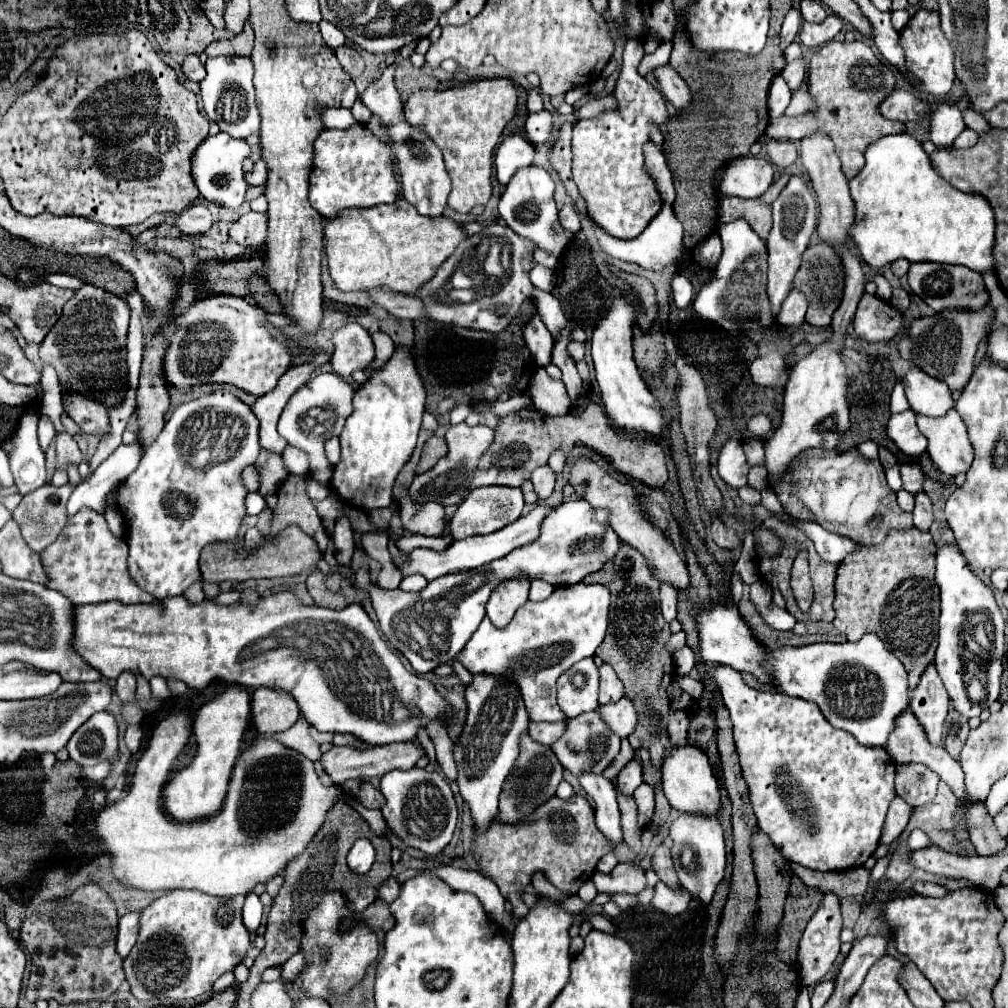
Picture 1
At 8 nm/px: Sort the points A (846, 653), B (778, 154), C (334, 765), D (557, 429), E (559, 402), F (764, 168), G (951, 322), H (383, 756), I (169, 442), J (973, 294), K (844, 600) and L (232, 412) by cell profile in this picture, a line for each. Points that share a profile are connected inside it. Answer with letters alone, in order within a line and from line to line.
A
B
C H
D
E
F
G
I L
J
K

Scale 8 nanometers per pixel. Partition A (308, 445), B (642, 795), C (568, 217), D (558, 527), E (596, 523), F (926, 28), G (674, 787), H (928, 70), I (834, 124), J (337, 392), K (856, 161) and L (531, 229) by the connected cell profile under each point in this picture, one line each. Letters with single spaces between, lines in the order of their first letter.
A J
B
C
D E
F H
G
I K
L

